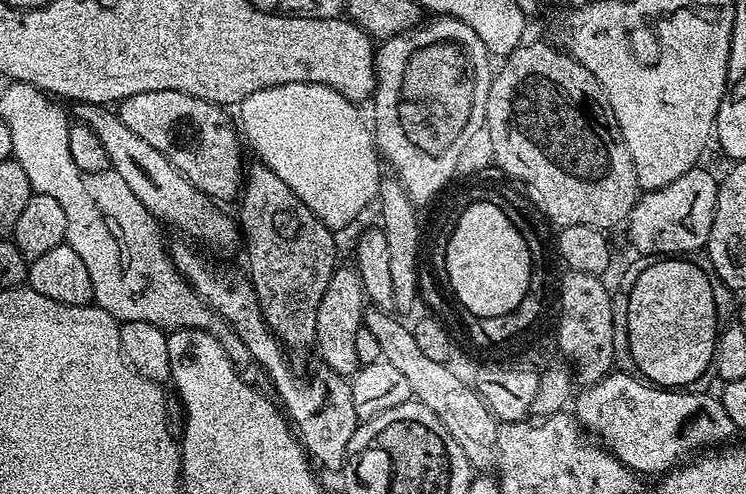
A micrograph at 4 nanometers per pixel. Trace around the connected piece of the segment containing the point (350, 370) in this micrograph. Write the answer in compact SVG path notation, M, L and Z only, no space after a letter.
M337 267L336 273L326 286L326 294L322 294L322 303L318 306L318 326L316 327L315 351L320 351L323 367L334 370L345 378L351 378L361 367L357 351L354 350L355 338L362 326L366 297L362 278L355 267Z

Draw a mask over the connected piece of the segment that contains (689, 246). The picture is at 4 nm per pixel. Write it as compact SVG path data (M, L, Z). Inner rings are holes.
M697 166L682 174L680 178L674 178L666 186L662 186L653 192L644 192L632 206L632 213L628 215L626 229L628 228L628 240L637 248L640 254L651 258L664 258L667 252L690 252L696 254L708 243L710 226L714 222L714 206L716 205L717 177L712 177L704 169Z

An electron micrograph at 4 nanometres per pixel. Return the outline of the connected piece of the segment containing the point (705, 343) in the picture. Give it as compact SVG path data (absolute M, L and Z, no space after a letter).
M654 262L652 272L640 276L640 284L630 284L630 352L643 379L673 390L689 386L706 370L716 354L716 315L712 280L692 262Z

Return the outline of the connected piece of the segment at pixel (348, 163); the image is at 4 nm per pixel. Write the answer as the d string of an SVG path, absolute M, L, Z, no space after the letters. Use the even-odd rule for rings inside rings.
M279 84L258 90L240 101L238 124L243 139L257 152L259 163L264 164L294 190L294 194L323 224L333 230L352 224L364 212L368 203L377 199L382 175L373 133L364 125L355 103L347 100L338 90L321 84Z

